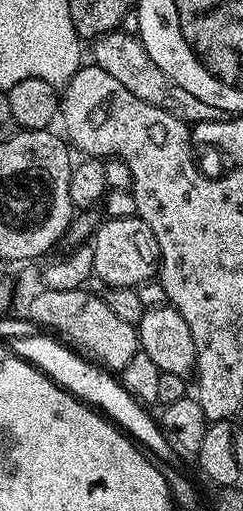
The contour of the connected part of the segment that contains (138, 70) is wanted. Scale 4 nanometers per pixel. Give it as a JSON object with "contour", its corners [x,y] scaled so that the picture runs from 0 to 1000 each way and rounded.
{"contour":[[[477,59],[387,72],[379,86],[391,88],[366,94],[366,102],[370,108],[374,102],[391,108],[387,131],[432,137],[432,145],[465,145],[465,153],[481,153],[481,160],[498,160],[498,168],[514,168],[531,184],[564,184],[580,200],[613,200],[613,207],[646,207],[646,215],[712,223],[712,231],[774,247],[922,233],[926,223],[893,207],[860,207],[860,200],[827,200],[827,192],[778,184],[778,176],[757,176],[749,168],[728,168],[728,160],[712,160],[695,145],[679,145],[679,137],[663,137],[663,129],[646,129],[646,121],[613,114],[568,68]]]}

